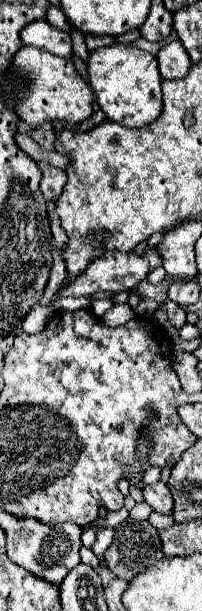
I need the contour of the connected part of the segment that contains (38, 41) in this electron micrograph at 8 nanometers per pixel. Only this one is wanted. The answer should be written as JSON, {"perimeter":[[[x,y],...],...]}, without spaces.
{"perimeter":[[[32,21],[22,29],[24,45],[34,45],[46,49],[58,57],[72,57],[72,39],[70,33],[64,33],[52,27],[48,21]]]}

